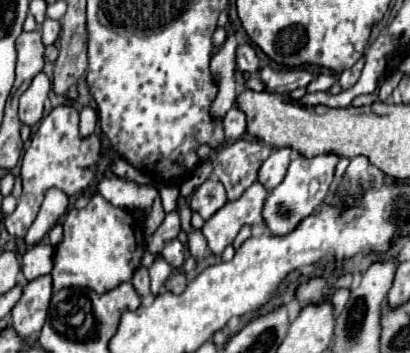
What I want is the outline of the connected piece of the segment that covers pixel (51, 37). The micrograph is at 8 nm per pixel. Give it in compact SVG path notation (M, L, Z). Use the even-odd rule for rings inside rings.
M45 19L41 25L41 33L43 33L43 43L45 45L53 45L59 39L61 33L61 23L53 21L53 19Z

